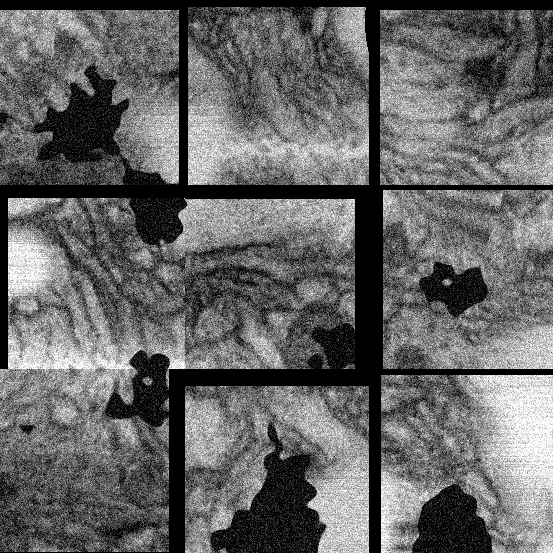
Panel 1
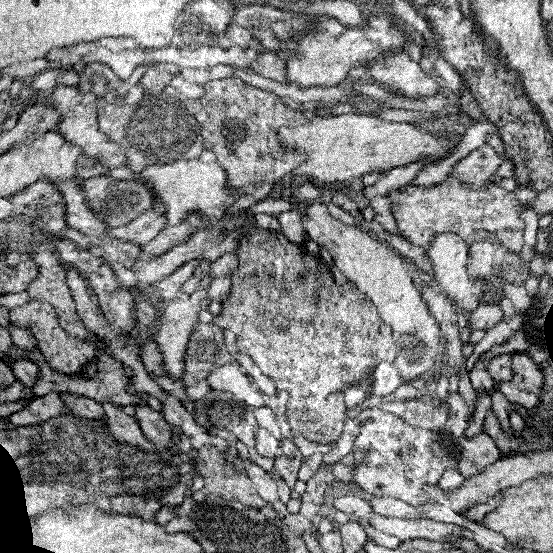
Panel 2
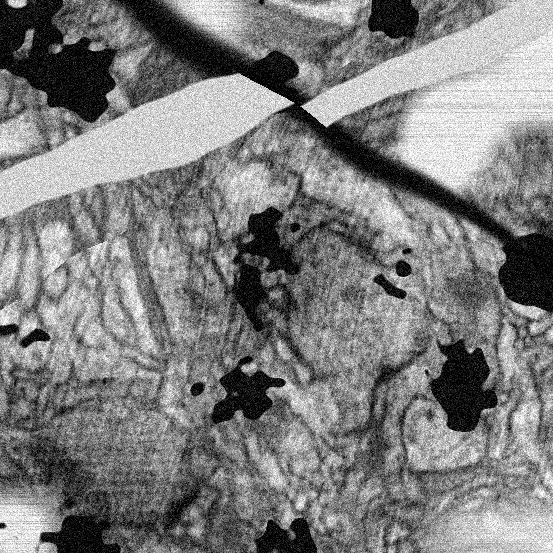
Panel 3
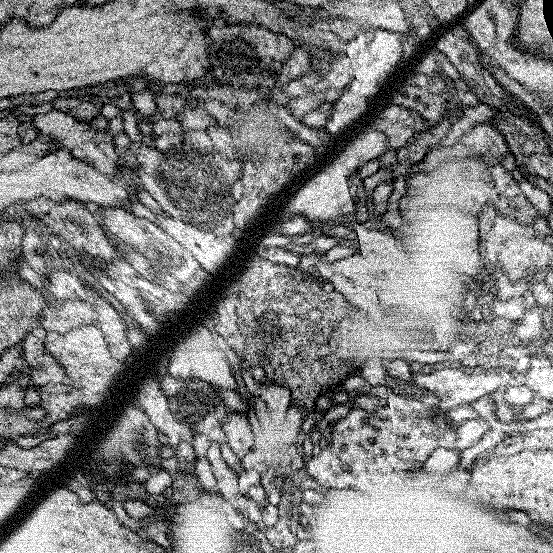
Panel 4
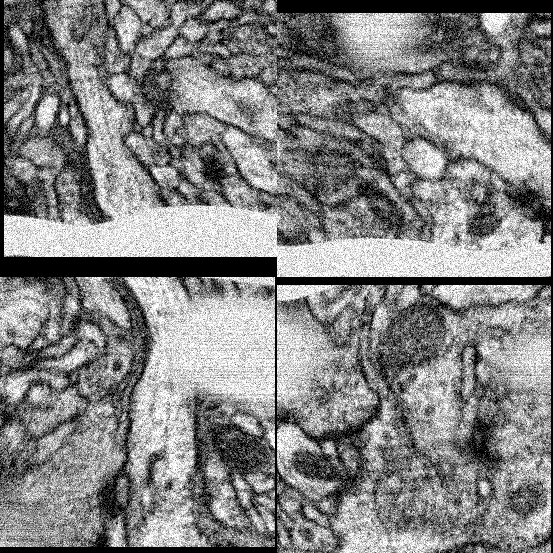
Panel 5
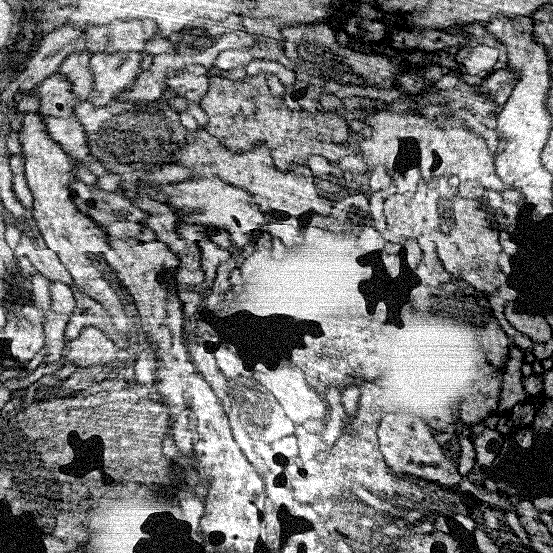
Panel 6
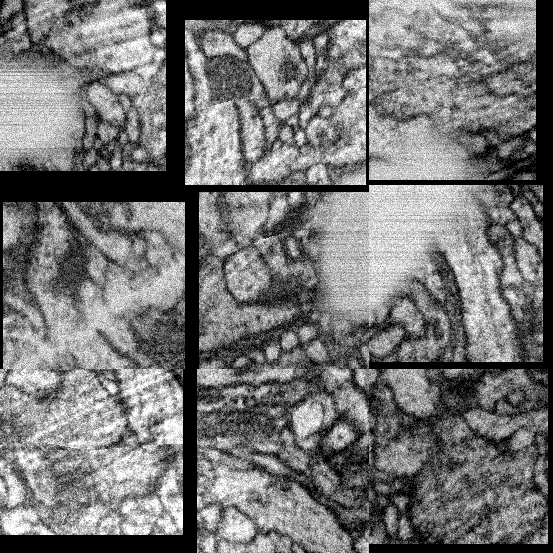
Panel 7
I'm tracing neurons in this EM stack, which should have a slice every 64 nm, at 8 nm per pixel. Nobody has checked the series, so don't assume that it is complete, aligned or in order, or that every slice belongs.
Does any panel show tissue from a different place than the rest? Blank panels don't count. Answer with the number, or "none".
none

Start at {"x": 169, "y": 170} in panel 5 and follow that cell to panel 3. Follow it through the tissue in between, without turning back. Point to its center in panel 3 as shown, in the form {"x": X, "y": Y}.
{"x": 199, "y": 239}

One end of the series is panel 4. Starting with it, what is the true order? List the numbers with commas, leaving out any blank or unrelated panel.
4, 2, 1, 3, 6, 7, 5

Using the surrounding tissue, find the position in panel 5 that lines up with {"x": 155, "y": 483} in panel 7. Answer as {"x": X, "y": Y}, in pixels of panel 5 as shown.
{"x": 103, "y": 540}

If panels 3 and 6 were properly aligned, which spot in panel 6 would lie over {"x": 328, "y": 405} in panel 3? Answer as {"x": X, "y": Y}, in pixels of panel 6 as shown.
{"x": 298, "y": 392}

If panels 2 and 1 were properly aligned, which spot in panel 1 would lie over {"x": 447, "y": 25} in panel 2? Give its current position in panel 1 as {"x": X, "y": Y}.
{"x": 440, "y": 397}

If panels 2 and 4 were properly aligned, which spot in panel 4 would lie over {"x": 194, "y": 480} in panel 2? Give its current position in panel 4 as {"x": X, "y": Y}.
{"x": 162, "y": 486}

